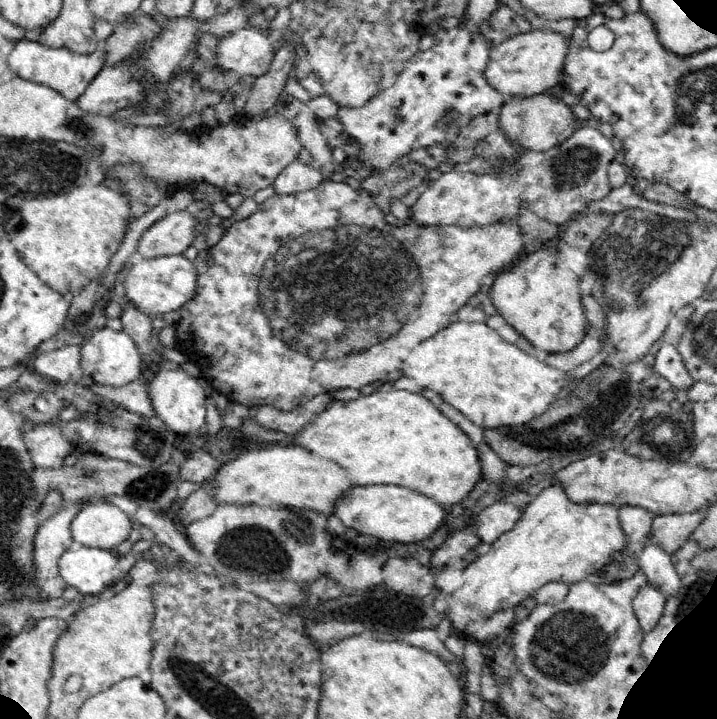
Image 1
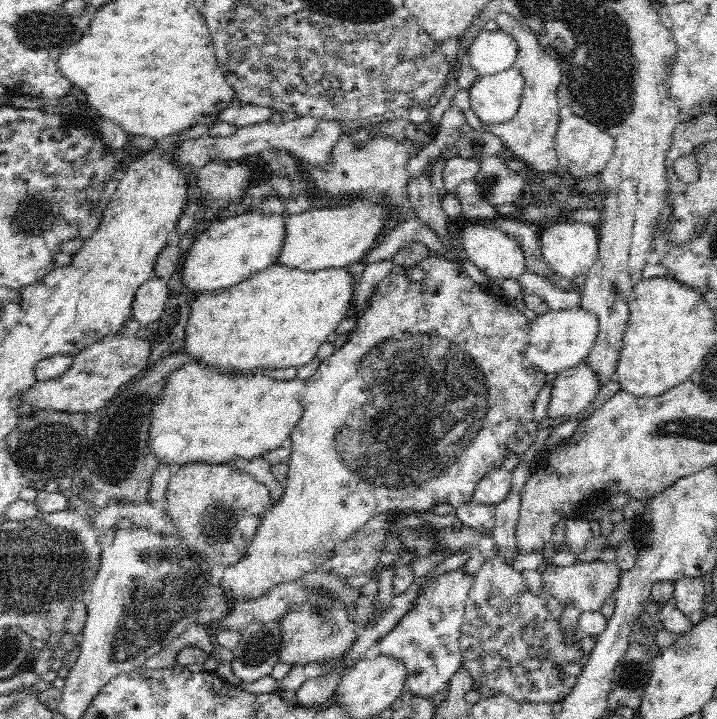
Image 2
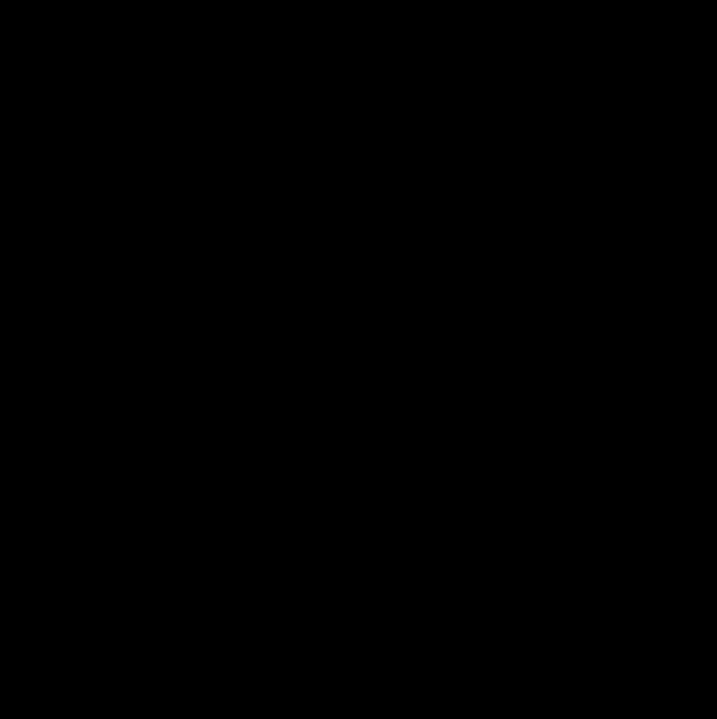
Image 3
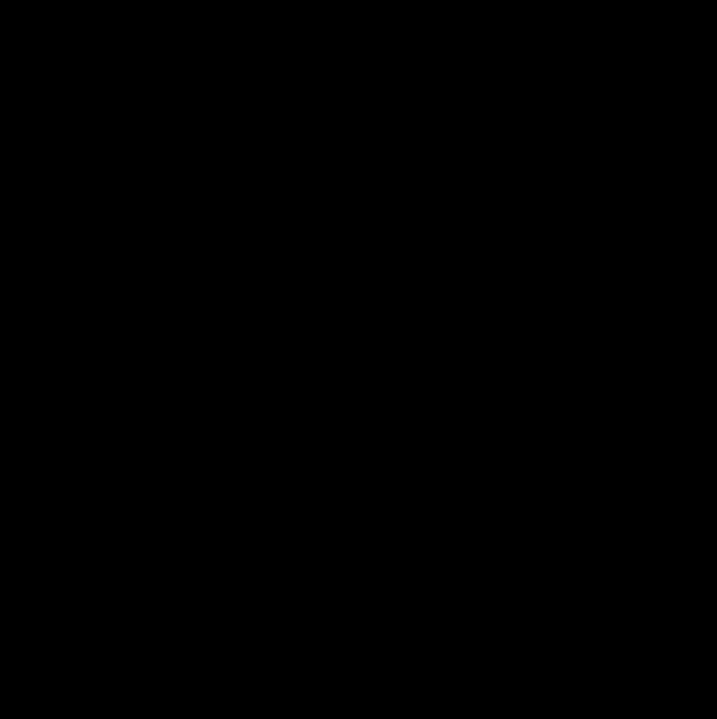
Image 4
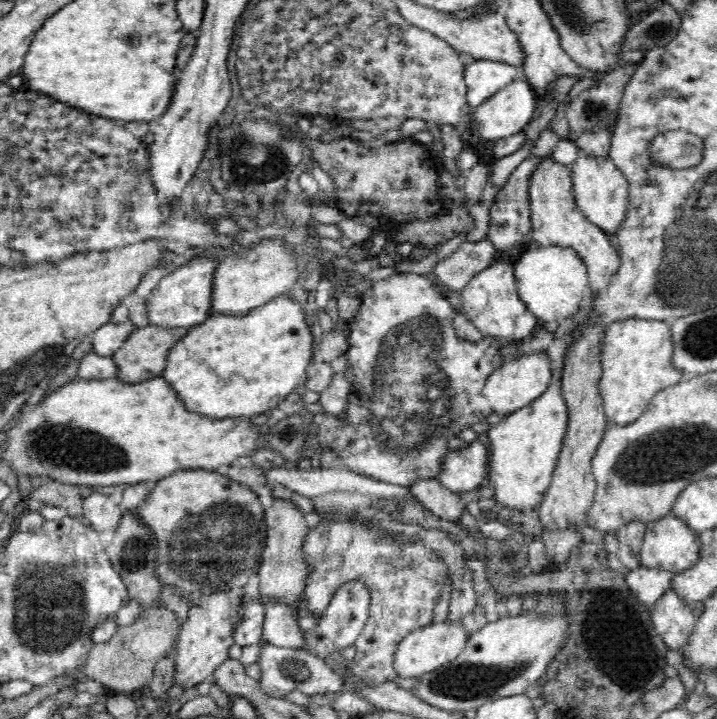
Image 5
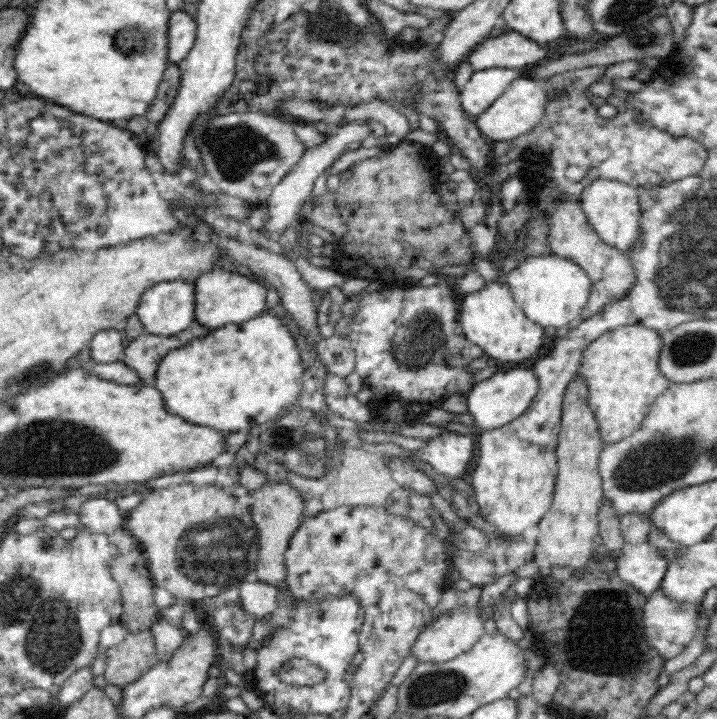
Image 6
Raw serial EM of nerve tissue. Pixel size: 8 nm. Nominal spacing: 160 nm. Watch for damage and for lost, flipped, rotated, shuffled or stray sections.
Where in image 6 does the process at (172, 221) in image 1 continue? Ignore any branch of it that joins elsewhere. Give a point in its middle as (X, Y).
(700, 248)

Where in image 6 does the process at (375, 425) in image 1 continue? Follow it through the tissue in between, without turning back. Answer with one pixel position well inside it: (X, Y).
(241, 374)

